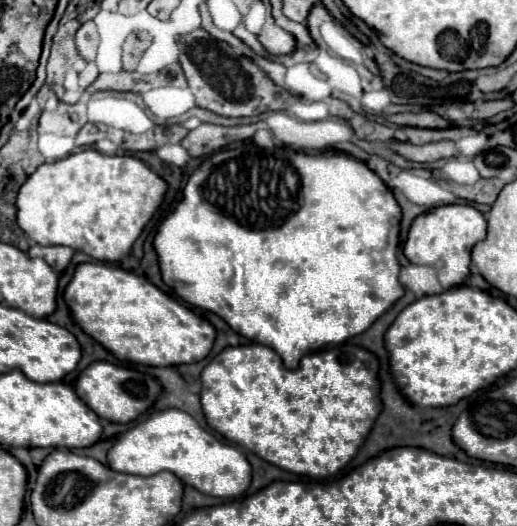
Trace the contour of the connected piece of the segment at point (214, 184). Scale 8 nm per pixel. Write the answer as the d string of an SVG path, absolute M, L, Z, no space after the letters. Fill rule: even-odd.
M248 146L248 148L242 148L242 150L240 150L240 148L236 148L236 150L222 150L222 152L214 152L212 156L208 156L208 158L190 174L190 178L188 178L188 182L186 182L186 186L184 186L184 190L182 190L182 200L176 204L176 208L174 208L174 210L164 218L164 222L160 224L160 228L158 228L156 236L154 236L154 250L156 250L156 254L158 254L158 264L160 264L162 280L164 280L184 302L188 302L188 304L192 304L192 306L198 306L198 308L202 308L202 310L208 310L208 312L218 314L218 316L220 316L234 332L238 332L240 336L246 336L246 338L250 338L252 342L266 344L268 348L274 348L274 350L282 356L286 368L298 368L298 362L300 362L300 358L302 358L304 354L314 352L314 350L320 350L320 348L324 348L324 346L328 346L328 344L340 344L340 342L344 342L344 340L348 340L348 338L352 338L352 336L356 336L356 334L362 334L378 316L382 316L382 314L404 294L404 286L402 286L400 280L398 280L400 264L398 264L398 260L396 260L396 248L398 248L398 232L400 232L400 218L402 218L402 212L400 212L400 206L398 206L398 202L396 202L392 190L390 190L362 160L356 160L354 156L350 156L350 154L346 154L346 152L330 150L330 152L322 152L322 154L306 154L306 152L288 150L286 156L284 156L284 150L280 150L280 148L272 148L270 154L268 154L266 150L262 150L262 148L258 148L258 146ZM286 156L288 156L288 162L294 166L294 170L296 170L296 174L298 174L298 196L300 196L300 198L298 198L298 204L286 204Z

